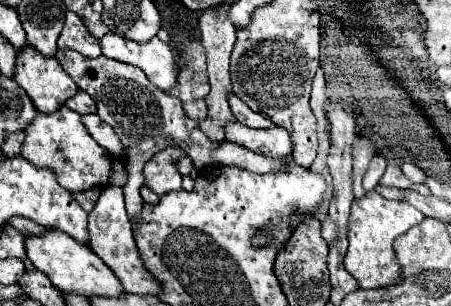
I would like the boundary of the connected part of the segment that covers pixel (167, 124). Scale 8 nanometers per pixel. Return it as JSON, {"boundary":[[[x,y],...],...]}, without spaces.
{"boundary":[[[58,50],[56,58],[60,60],[62,68],[72,76],[76,86],[92,96],[92,100],[98,106],[98,116],[102,122],[108,122],[108,126],[116,132],[120,142],[126,148],[124,154],[124,164],[128,170],[128,182],[124,186],[124,198],[126,198],[126,212],[130,220],[136,220],[142,210],[142,196],[140,196],[140,186],[144,184],[142,168],[144,164],[160,150],[166,146],[182,146],[188,156],[194,160],[194,168],[202,170],[206,166],[240,166],[256,174],[266,174],[266,172],[276,172],[276,170],[286,170],[282,160],[274,160],[268,156],[258,156],[254,152],[248,152],[246,148],[232,144],[232,142],[222,142],[218,148],[206,138],[206,134],[198,128],[198,122],[190,120],[184,110],[182,102],[174,96],[168,96],[166,92],[158,90],[146,74],[136,68],[122,64],[118,60],[98,56],[98,58],[86,58],[80,52],[74,50]]]}

